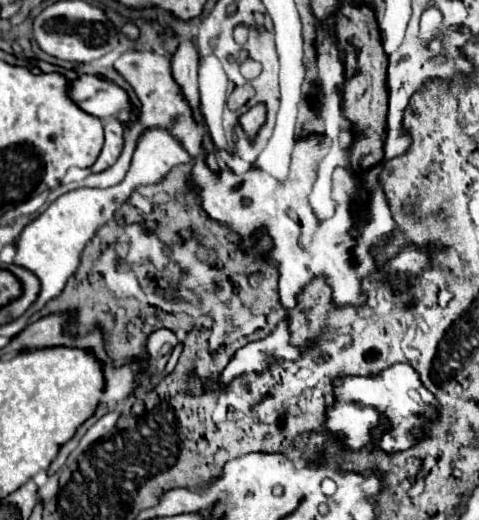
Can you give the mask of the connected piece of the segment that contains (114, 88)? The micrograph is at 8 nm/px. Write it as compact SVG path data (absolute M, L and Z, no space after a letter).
M81 75L79 79L71 81L69 93L83 111L101 119L117 117L119 113L129 113L133 109L129 93L103 77Z

